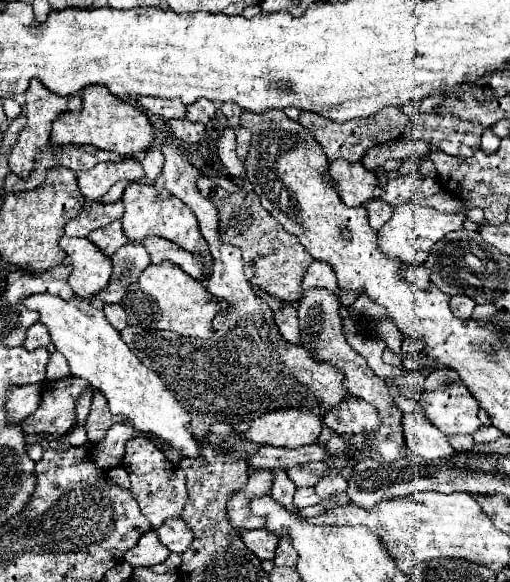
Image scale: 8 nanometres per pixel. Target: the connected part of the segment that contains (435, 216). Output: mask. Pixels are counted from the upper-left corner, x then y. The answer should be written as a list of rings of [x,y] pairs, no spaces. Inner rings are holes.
[[[406,201],[400,207],[394,207],[394,215],[378,231],[378,245],[392,259],[402,259],[402,261],[406,261],[410,265],[418,265],[418,263],[424,263],[428,259],[430,249],[432,249],[432,245],[436,241],[440,241],[450,231],[462,229],[464,219],[466,219],[466,213],[462,210],[462,206],[456,215],[450,215],[450,213],[436,211],[431,207],[420,207],[420,205],[412,203],[412,201]]]

